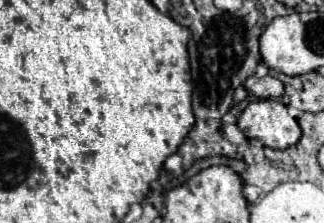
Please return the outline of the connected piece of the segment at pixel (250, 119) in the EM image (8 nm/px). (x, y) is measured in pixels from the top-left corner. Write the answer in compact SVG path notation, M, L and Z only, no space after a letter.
M256 100L250 102L246 106L246 110L240 114L238 118L238 128L246 134L246 138L250 140L258 140L268 148L274 150L286 150L290 146L294 146L300 140L300 126L296 122L296 118L292 118L288 114L288 108L276 100Z

